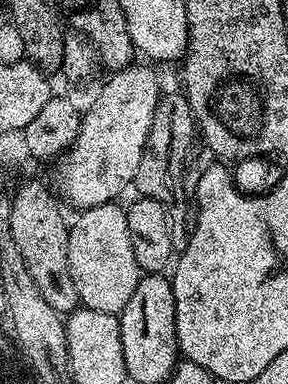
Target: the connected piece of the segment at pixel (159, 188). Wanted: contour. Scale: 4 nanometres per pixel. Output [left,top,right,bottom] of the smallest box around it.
[133,91,197,199]

